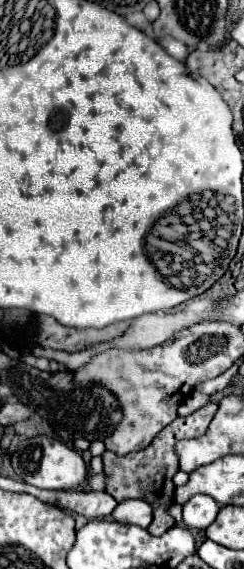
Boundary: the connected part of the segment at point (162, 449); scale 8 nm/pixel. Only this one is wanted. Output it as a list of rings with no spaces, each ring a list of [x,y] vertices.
[[[207,403],[205,407],[201,407],[199,411],[187,415],[187,417],[177,417],[171,425],[163,427],[163,431],[159,431],[159,435],[143,451],[137,451],[137,453],[125,455],[125,457],[119,457],[111,451],[103,453],[105,491],[111,493],[117,503],[121,503],[125,499],[147,501],[153,507],[153,523],[151,523],[151,533],[153,535],[163,535],[175,523],[173,517],[167,515],[167,509],[173,505],[173,493],[175,493],[175,485],[173,485],[171,479],[179,471],[177,453],[175,453],[173,445],[181,439],[201,437],[207,431],[215,411],[217,411],[217,403]]]

